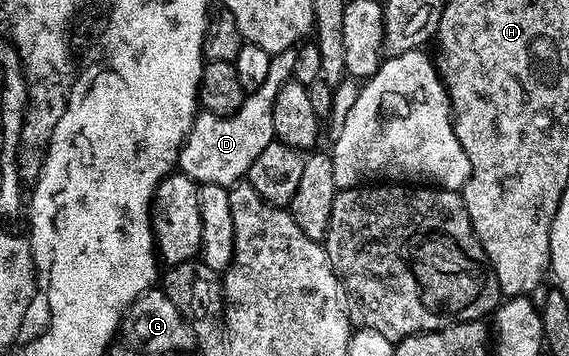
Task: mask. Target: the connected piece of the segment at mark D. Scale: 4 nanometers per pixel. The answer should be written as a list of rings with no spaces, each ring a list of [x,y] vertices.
[[[295,48],[275,52],[266,80],[256,92],[245,96],[236,113],[228,117],[205,111],[197,114],[192,121],[192,128],[188,130],[188,138],[180,146],[178,167],[183,174],[189,175],[197,185],[218,184],[226,188],[231,188],[233,184],[245,178],[258,154],[275,140],[273,101],[282,85],[292,79],[296,56]]]

